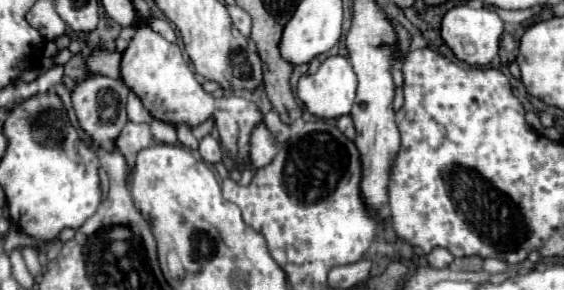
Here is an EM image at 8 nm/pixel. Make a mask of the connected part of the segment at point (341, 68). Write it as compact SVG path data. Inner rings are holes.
M327 56L315 74L303 74L297 84L297 96L317 118L339 118L351 112L357 90L357 76L347 56Z

